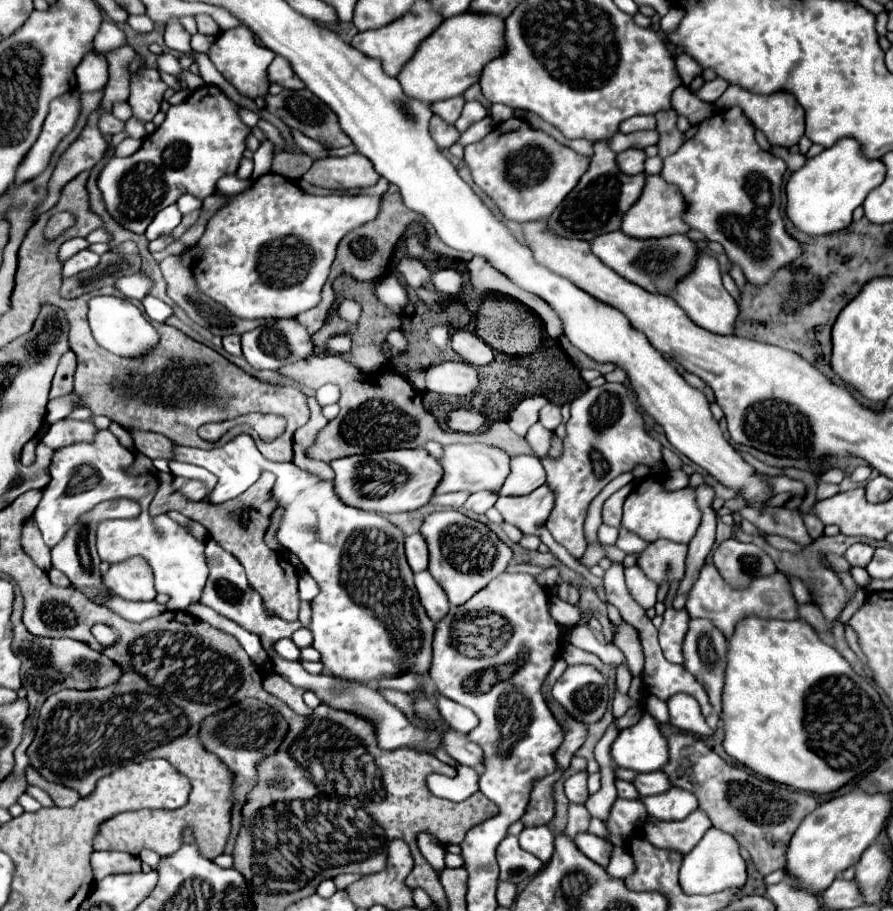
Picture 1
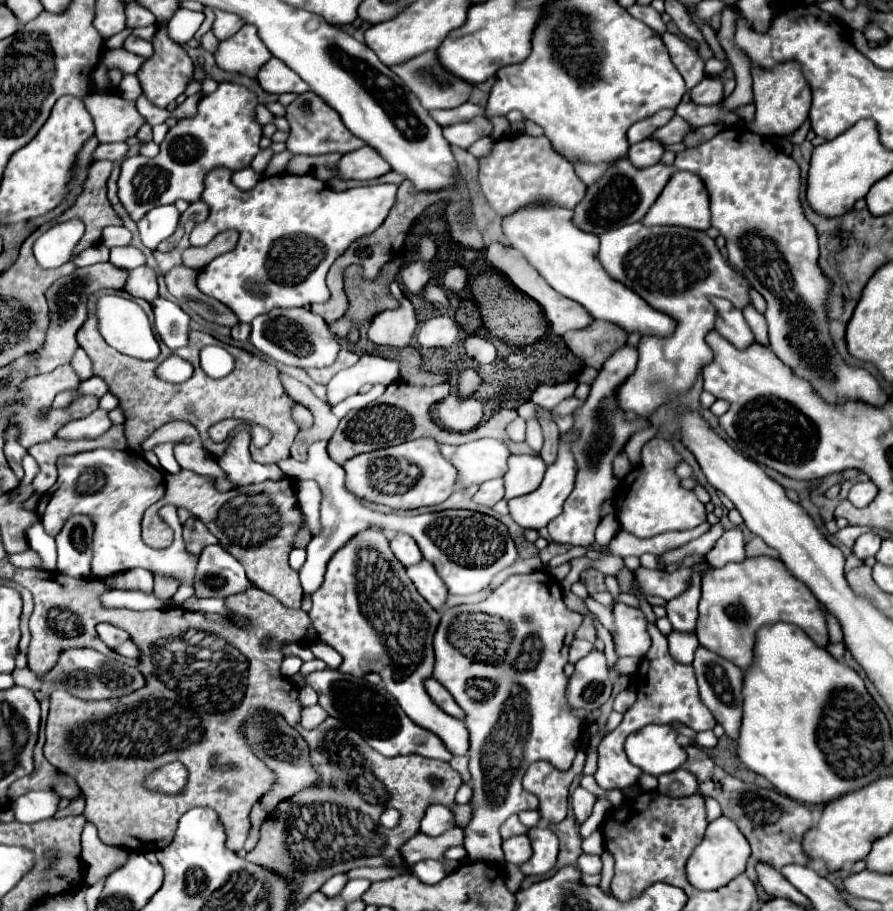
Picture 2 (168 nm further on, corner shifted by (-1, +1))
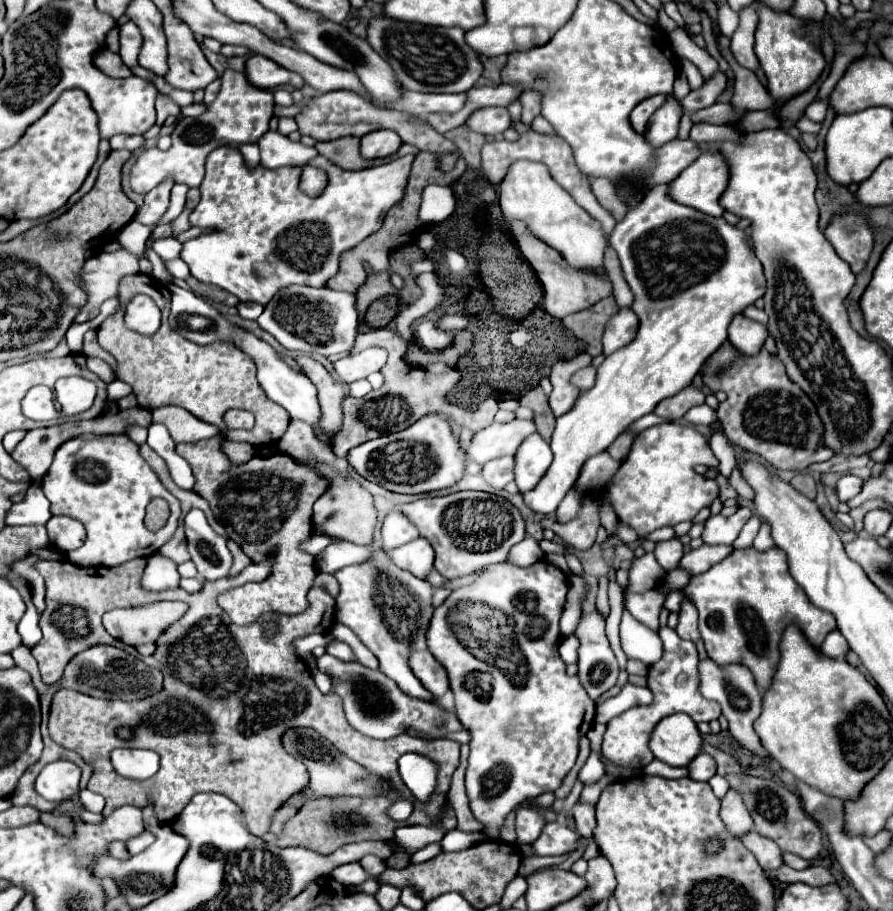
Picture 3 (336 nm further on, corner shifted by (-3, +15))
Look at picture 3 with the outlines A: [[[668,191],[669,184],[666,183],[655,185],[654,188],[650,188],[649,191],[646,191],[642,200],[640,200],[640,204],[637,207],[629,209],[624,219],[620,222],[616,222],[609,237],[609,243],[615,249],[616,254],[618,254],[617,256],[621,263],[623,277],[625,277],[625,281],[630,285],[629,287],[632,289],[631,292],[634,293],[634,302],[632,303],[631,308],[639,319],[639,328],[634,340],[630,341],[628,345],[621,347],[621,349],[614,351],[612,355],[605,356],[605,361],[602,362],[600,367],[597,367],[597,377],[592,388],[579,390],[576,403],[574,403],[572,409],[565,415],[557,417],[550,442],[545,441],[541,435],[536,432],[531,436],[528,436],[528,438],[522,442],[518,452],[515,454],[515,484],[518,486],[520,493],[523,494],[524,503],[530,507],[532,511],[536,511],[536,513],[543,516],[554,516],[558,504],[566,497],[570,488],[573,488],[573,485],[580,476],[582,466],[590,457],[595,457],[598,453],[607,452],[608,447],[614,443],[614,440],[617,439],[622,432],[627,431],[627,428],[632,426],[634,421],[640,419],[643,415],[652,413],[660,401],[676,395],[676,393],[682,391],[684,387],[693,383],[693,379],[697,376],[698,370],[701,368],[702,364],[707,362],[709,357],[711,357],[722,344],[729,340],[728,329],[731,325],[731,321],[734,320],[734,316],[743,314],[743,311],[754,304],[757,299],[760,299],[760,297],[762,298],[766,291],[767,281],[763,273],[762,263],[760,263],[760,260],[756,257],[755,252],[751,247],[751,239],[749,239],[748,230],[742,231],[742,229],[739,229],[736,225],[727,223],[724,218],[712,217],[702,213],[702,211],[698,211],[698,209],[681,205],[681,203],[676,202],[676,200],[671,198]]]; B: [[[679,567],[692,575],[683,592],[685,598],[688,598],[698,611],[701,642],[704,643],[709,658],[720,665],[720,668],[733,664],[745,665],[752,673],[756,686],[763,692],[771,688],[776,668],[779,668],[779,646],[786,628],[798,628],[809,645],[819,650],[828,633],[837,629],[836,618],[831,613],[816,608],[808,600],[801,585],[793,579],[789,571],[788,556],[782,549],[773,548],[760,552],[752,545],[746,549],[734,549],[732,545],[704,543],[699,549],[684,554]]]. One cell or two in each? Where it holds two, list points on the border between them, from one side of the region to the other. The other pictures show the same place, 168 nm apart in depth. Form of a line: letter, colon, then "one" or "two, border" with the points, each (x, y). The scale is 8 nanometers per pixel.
A: two, border (549, 442), (549, 447), (552, 451), (549, 467), (537, 485), (523, 494)
B: two, border (734, 550), (710, 568), (692, 576)

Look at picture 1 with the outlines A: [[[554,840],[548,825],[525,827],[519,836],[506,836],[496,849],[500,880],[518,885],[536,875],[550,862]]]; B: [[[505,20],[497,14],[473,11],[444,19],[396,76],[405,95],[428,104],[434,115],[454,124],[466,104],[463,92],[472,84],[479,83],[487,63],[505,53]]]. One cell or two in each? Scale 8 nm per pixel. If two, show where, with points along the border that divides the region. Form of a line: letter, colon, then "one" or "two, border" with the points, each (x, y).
A: two, border (518, 836), (518, 843), (544, 864)
B: two, border (461, 96), (457, 95), (438, 99), (428, 105)

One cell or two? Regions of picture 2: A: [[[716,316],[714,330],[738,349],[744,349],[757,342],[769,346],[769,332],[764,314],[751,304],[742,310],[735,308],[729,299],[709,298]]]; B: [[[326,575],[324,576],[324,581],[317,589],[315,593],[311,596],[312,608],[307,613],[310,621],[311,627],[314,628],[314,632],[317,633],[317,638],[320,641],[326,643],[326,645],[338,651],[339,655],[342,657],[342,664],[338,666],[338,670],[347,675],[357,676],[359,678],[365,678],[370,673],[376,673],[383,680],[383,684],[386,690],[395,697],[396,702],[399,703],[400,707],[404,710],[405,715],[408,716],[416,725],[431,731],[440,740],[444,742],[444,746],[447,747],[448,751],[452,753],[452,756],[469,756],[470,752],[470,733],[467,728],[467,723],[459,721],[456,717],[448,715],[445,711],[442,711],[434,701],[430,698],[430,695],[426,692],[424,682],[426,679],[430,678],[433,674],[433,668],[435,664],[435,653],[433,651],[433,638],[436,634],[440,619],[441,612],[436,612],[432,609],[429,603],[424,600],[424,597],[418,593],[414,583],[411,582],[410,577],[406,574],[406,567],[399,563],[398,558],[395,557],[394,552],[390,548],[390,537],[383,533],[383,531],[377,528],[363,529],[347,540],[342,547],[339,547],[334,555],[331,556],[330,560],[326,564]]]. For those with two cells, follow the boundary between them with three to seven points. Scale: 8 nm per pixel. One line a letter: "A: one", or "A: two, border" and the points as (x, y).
A: two, border (741, 310), (743, 319), (748, 325), (755, 341)
B: one

